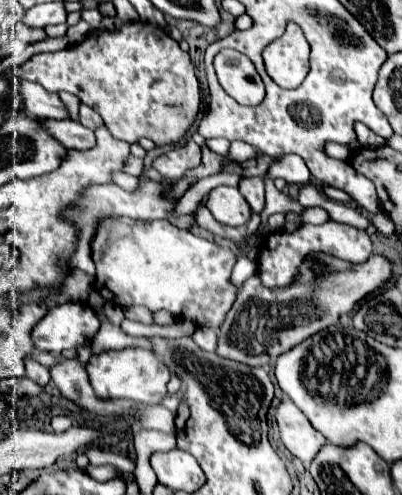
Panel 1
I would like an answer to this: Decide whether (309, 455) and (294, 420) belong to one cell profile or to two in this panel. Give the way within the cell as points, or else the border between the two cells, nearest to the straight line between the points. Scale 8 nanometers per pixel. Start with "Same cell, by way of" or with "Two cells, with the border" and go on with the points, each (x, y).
Same cell, by way of (299, 438)

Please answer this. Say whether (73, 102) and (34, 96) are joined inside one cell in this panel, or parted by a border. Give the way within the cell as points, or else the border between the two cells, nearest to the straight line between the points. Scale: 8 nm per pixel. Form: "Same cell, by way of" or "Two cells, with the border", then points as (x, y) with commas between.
Two cells, with the border (59, 94), (61, 101), (66, 105), (66, 110), (69, 110), (70, 118)

